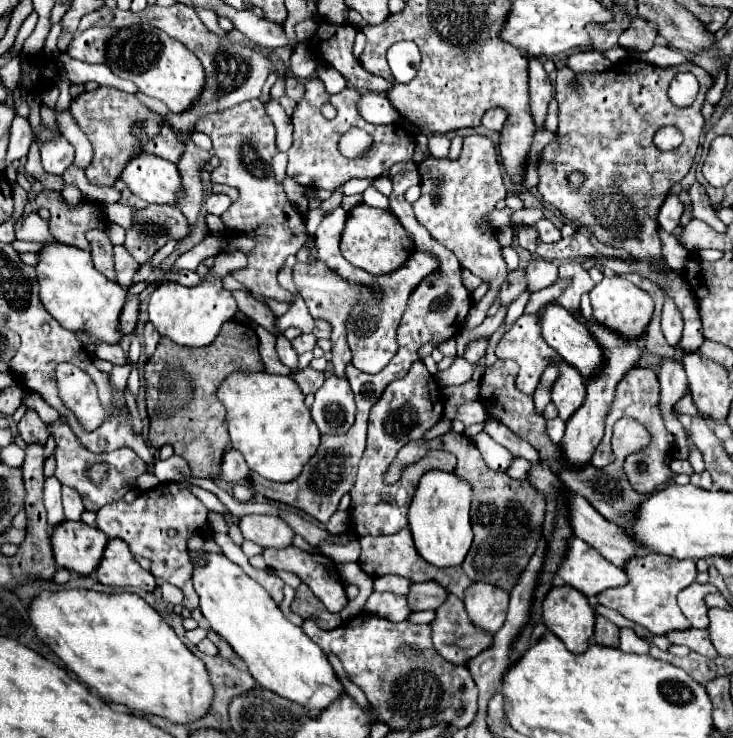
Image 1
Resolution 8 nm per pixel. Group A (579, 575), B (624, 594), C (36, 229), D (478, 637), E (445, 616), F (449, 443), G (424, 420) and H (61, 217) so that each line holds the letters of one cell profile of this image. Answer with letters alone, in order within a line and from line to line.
A
B
C
D E
F
G
H

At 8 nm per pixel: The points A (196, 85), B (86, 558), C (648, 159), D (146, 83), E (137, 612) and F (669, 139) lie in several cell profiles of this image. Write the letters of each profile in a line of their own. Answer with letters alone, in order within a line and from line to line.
A D
B
C
E
F

